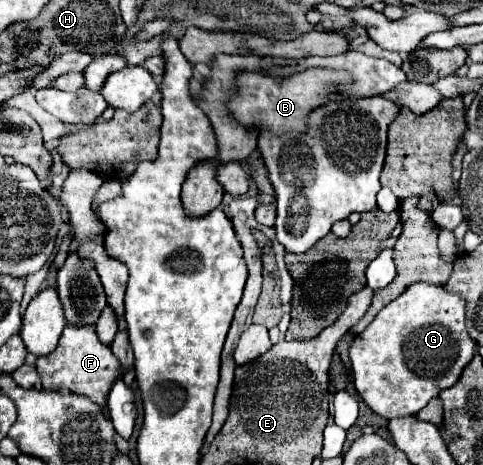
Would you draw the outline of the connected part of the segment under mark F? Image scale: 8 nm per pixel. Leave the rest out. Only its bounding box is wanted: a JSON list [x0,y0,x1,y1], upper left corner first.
[35,325,121,417]

